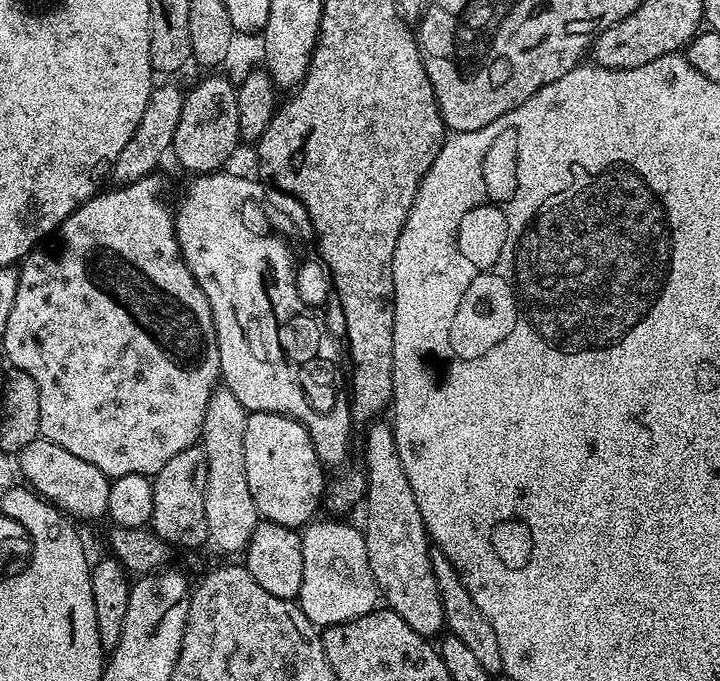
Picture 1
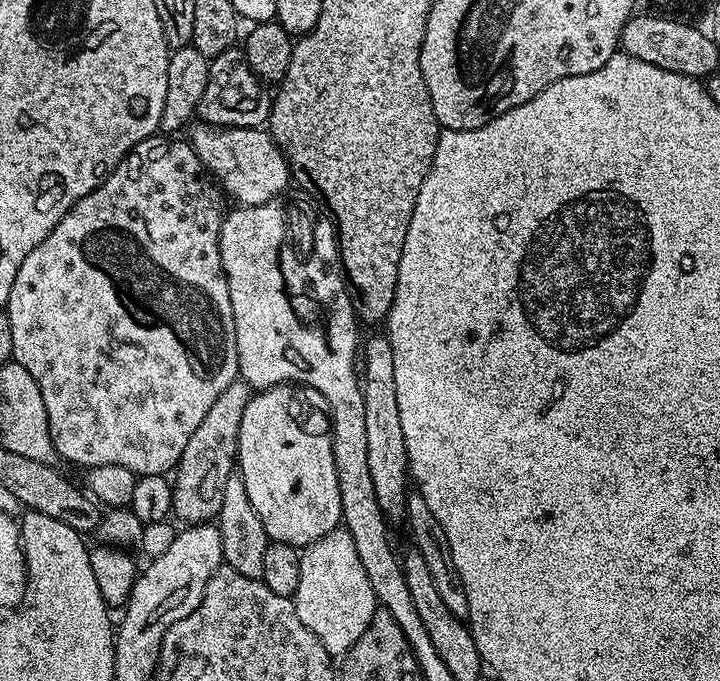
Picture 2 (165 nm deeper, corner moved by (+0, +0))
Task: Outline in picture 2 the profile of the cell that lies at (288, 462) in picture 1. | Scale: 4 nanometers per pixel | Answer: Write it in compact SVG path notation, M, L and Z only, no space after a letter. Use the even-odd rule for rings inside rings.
M279 384L273 388L257 391L249 400L246 410L242 414L242 426L240 427L240 437L238 438L236 450L238 453L238 475L246 486L246 495L250 497L250 506L254 506L258 518L262 518L262 526L266 530L269 541L288 544L291 548L303 550L309 544L318 542L318 538L322 538L334 529L341 527L342 494L338 494L338 470L336 469L334 450L332 449L332 422L328 413L328 403L321 392L299 384Z

